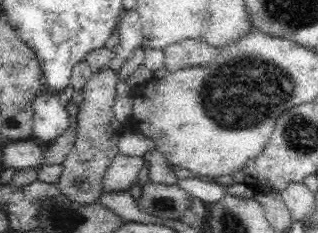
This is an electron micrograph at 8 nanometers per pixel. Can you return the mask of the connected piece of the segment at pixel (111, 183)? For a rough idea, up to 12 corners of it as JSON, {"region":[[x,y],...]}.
{"region":[[116,155],[102,180],[105,192],[129,190],[145,158]]}

